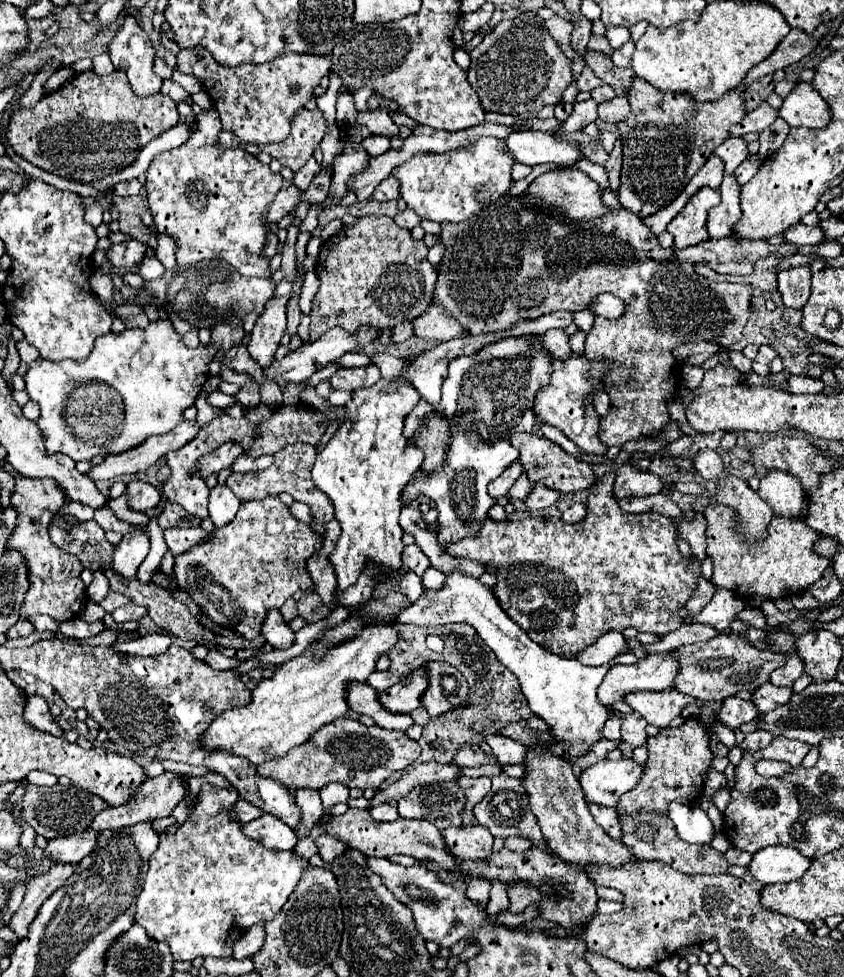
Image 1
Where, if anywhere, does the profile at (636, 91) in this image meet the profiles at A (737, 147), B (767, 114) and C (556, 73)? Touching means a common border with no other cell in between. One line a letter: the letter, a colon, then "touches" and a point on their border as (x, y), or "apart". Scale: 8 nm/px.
A: touches (720, 144)
B: touches (736, 123)
C: apart

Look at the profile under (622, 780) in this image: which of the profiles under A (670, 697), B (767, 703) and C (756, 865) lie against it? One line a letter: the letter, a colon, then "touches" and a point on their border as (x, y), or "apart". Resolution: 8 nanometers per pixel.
A: apart
B: apart
C: apart

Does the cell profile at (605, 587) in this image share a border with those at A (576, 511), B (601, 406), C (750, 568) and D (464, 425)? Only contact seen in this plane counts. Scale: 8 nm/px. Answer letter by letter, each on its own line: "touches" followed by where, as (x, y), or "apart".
A: touches (579, 520)
B: apart
C: touches (705, 532)
D: touches (467, 536)

